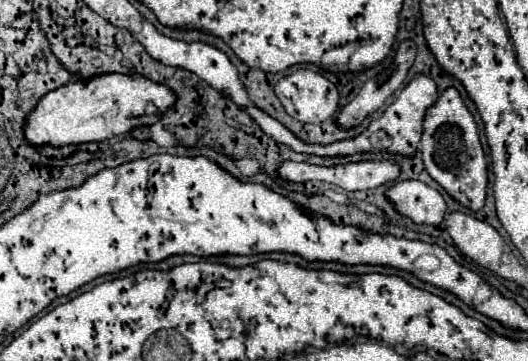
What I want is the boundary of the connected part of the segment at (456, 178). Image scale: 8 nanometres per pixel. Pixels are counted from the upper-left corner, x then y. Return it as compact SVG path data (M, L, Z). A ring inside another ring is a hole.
M455 87L445 89L427 109L421 135L421 153L427 173L461 205L479 211L485 205L487 161L479 141L477 125Z

